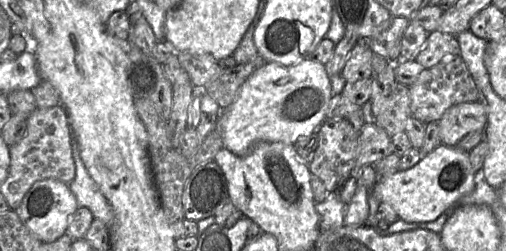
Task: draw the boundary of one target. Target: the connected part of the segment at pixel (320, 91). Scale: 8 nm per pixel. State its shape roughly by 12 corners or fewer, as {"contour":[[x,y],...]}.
{"contour":[[266,62],[218,120],[223,148],[293,145],[325,120],[325,65]]}

